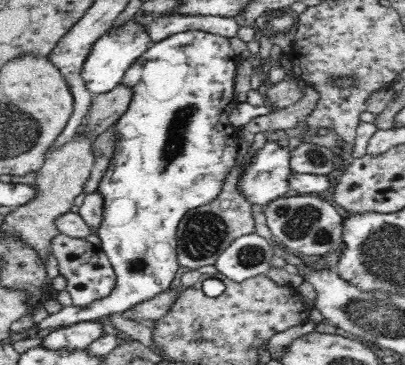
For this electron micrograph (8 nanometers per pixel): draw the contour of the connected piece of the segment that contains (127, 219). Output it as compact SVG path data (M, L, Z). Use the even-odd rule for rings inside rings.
M184 30L180 33L173 34L165 40L153 43L144 53L141 53L133 64L125 70L123 78L121 79L120 86L128 88L131 93L131 98L125 112L112 124L113 139L115 139L115 150L113 156L109 161L109 166L99 182L99 188L96 192L103 198L103 212L102 224L97 232L100 238L100 246L104 253L108 256L110 265L113 267L116 277L116 288L105 298L95 300L91 304L79 308L78 306L63 307L59 312L50 314L43 318L40 322L35 323L32 327L33 330L47 330L48 328L68 327L77 324L77 322L92 321L101 316L107 316L111 312L125 312L129 307L133 307L152 296L161 294L165 290L169 290L170 283L175 277L177 268L179 268L177 253L176 253L176 232L179 227L180 221L185 217L185 214L191 210L200 208L204 205L212 204L225 185L227 176L235 169L237 164L240 142L237 129L231 126L229 121L230 108L236 103L233 96L235 88L235 66L237 66L237 56L233 48L229 45L227 37L211 34L209 31L201 30Z

